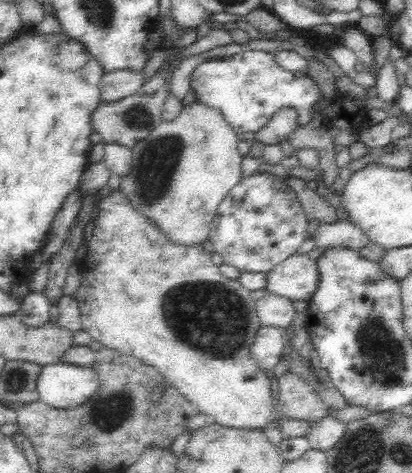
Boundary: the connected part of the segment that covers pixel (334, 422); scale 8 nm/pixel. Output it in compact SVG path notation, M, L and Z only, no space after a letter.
M328 414L322 419L311 422L305 438L308 439L312 448L327 452L342 439L346 428L347 423Z

